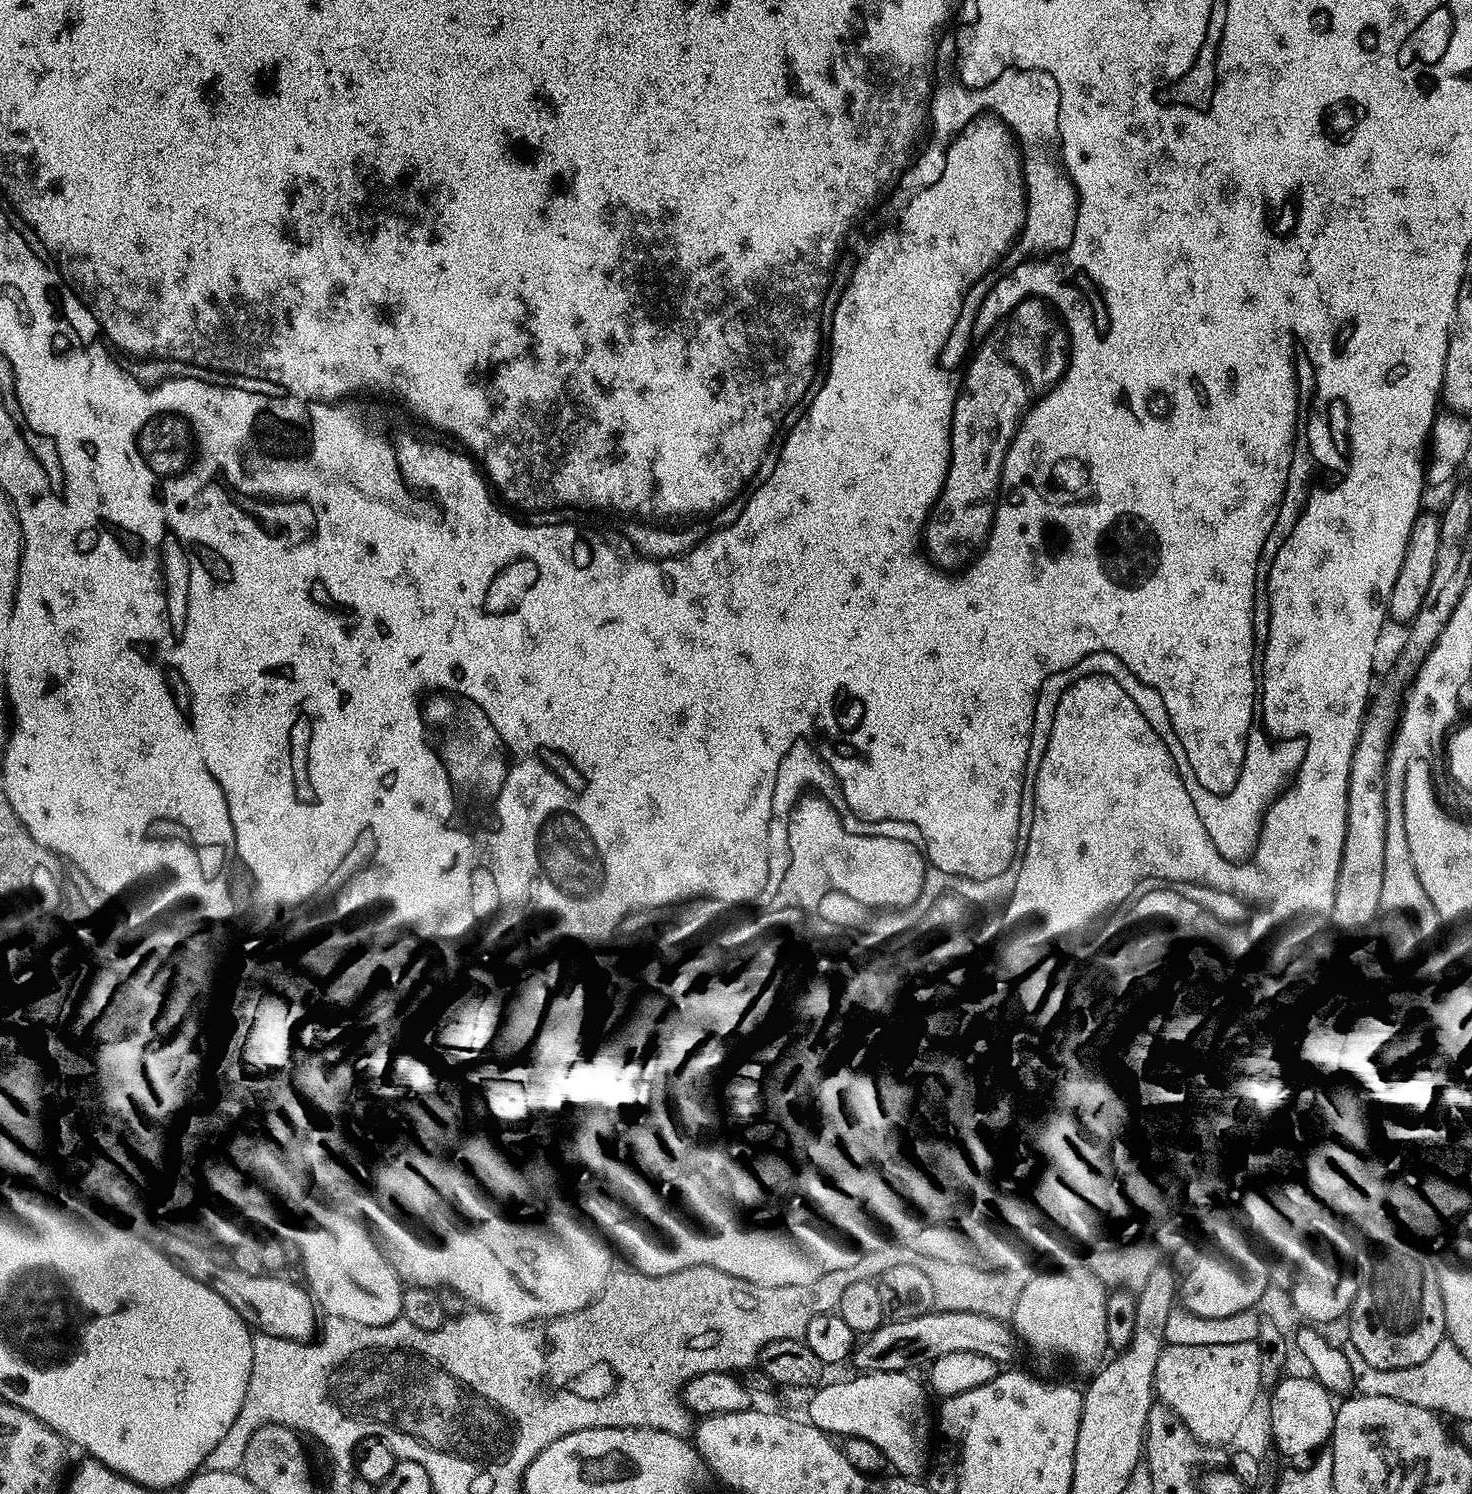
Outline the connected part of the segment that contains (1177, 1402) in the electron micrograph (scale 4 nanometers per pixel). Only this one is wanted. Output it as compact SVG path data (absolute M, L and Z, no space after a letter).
M1257 1341L1238 1342L1235 1345L1174 1346L1167 1344L1155 1367L1154 1392L1157 1399L1174 1410L1196 1440L1209 1447L1231 1445L1249 1409L1262 1390L1260 1380L1261 1351Z

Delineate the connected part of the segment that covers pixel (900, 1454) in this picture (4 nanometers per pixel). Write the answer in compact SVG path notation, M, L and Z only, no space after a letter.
M865 1371L856 1374L853 1380L826 1384L811 1393L812 1401L806 1413L811 1423L836 1438L857 1436L866 1438L866 1442L874 1442L899 1475L909 1478L925 1475L930 1464L930 1416L928 1420L929 1393L923 1383L920 1385L907 1371Z

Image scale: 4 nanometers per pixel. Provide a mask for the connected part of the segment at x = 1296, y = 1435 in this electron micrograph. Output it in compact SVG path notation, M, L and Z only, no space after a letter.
M1285 1375L1271 1389L1272 1405L1270 1406L1270 1422L1272 1423L1271 1443L1276 1443L1276 1448L1284 1456L1304 1456L1307 1452L1312 1452L1315 1448L1320 1448L1329 1443L1332 1439L1332 1427L1334 1426L1334 1414L1336 1404L1333 1393L1328 1391L1311 1375L1289 1376Z

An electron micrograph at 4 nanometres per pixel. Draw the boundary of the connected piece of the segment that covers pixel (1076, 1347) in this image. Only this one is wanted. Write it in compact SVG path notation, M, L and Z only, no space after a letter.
M1083 1264L1053 1267L1050 1272L1035 1273L1026 1282L1026 1290L1014 1306L1010 1324L1019 1339L1036 1352L1057 1352L1078 1363L1096 1361L1107 1351L1106 1308L1108 1290L1096 1273Z

